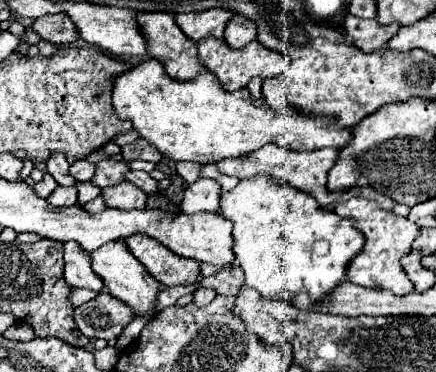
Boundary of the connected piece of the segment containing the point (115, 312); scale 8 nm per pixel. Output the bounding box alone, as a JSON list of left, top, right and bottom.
[74,292,134,340]

